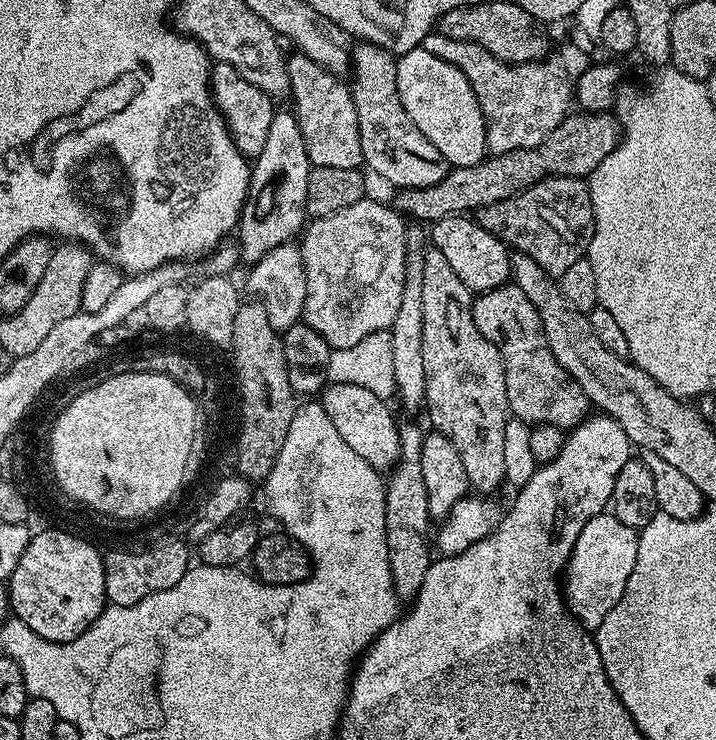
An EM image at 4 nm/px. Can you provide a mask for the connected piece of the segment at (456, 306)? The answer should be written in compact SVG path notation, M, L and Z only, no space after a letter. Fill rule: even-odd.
M429 247L424 253L422 266L422 370L426 378L426 413L432 419L431 427L450 438L450 442L454 442L457 447L469 485L477 493L492 494L499 484L505 483L506 461L503 448L506 422L510 418L506 398L506 370L500 346L487 340L482 330L478 330L474 324L473 299L474 293L466 286L466 282L462 282L462 278L458 278L458 274L454 274L442 250Z

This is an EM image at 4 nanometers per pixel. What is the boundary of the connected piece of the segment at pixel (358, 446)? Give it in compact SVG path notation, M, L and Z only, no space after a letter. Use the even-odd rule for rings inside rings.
M329 383L320 394L320 403L342 440L377 471L395 467L400 456L400 430L388 402L356 383Z

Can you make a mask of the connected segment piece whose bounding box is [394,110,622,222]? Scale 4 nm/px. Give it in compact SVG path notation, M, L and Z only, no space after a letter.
M580 110L575 114L569 114L561 124L554 126L554 130L550 130L550 134L538 146L523 148L522 150L510 150L506 154L498 154L497 156L489 155L474 166L452 168L446 174L446 178L442 178L442 182L434 182L434 186L399 189L395 193L396 201L394 201L394 207L401 216L405 218L414 216L418 219L415 221L418 222L424 222L420 220L435 222L444 216L475 214L480 209L490 206L494 202L502 202L522 190L534 186L539 180L545 180L551 176L579 176L587 178L598 166L598 162L602 162L602 158L606 158L606 154L610 154L618 147L621 139L622 125L611 111L585 112Z

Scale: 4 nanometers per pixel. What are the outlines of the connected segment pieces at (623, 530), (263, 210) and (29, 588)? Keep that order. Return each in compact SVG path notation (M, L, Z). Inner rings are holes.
M608 510L590 518L590 522L582 526L582 534L578 536L572 556L568 559L566 603L568 611L585 628L594 630L602 626L606 614L610 614L610 610L614 610L614 606L622 598L626 590L626 582L638 558L639 541L637 529L618 522L618 518Z
M273 111L266 146L262 146L262 154L255 156L250 164L248 198L238 225L238 256L248 266L257 264L270 250L299 237L306 224L306 182L313 166L308 161L306 138L302 138L296 113L287 111Z
M44 528L33 535L22 558L18 558L18 566L13 570L6 587L10 612L15 619L26 622L26 626L30 626L30 630L34 630L34 634L38 634L43 640L65 644L78 638L90 625L96 623L96 619L106 607L104 557L101 550L85 540L83 535L73 539L51 533Z

